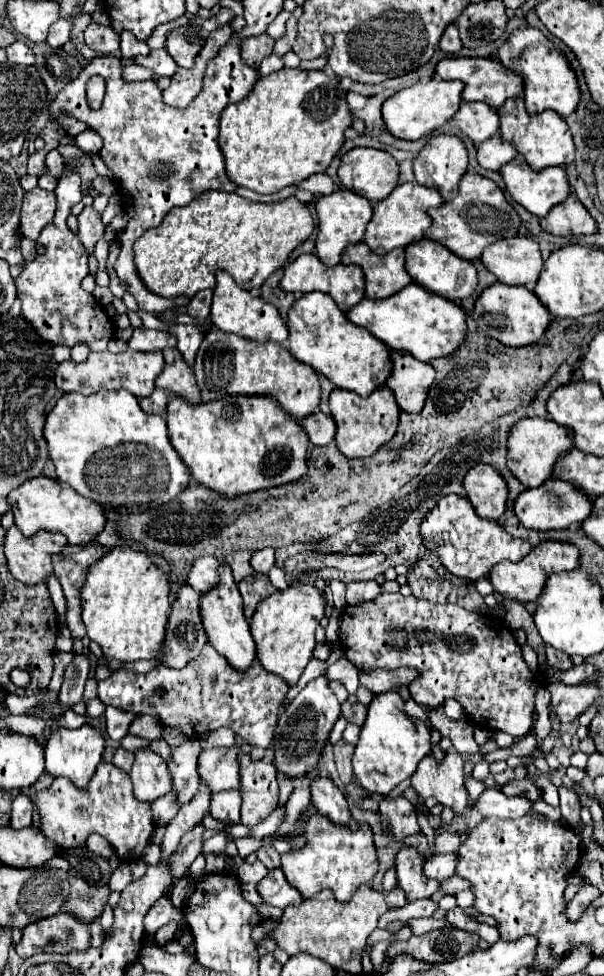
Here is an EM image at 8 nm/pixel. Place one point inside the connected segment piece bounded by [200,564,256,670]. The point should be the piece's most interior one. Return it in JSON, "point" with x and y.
{"point":[228,631]}

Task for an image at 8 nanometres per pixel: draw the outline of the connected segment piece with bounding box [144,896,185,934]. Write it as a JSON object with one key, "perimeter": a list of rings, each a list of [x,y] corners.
{"perimeter":[[[162,896],[146,914],[144,918],[144,928],[148,934],[154,934],[160,926],[168,922],[176,921],[178,924],[185,924],[182,910],[176,908],[168,896]]]}

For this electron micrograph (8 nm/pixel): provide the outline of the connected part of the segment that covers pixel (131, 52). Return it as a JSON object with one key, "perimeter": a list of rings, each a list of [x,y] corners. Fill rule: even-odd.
{"perimeter":[[[124,32],[120,34],[122,36],[122,42],[120,42],[120,50],[122,50],[122,58],[126,60],[134,60],[136,56],[146,56],[150,52],[150,48],[146,46],[146,42],[140,42],[134,38],[134,34],[130,32]]]}

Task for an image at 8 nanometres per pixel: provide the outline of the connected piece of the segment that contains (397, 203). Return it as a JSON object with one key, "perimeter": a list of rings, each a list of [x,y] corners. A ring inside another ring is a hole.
{"perimeter":[[[408,182],[396,186],[396,190],[382,202],[374,204],[374,216],[368,222],[368,230],[364,236],[364,242],[370,246],[376,254],[388,254],[394,248],[406,248],[408,244],[414,244],[424,238],[426,230],[432,224],[432,218],[428,216],[428,208],[442,206],[444,200],[434,188],[426,188],[418,182]]]}

